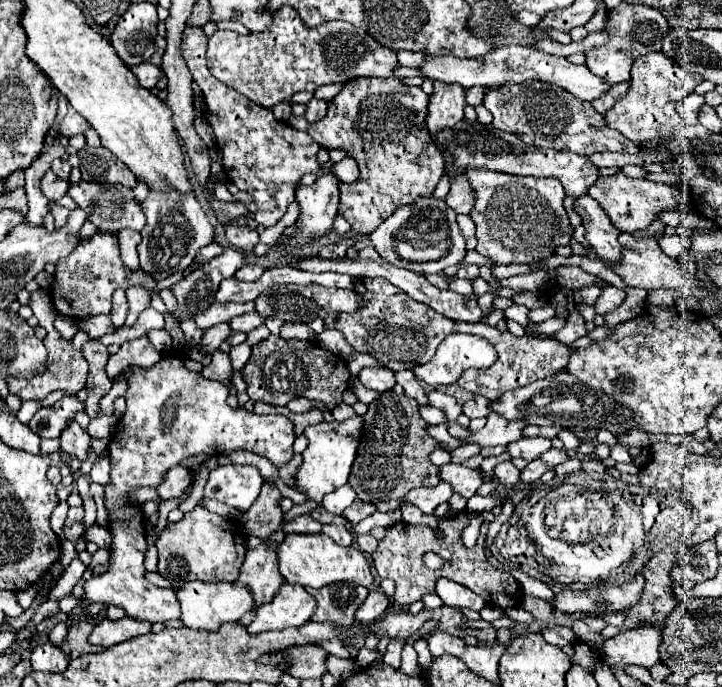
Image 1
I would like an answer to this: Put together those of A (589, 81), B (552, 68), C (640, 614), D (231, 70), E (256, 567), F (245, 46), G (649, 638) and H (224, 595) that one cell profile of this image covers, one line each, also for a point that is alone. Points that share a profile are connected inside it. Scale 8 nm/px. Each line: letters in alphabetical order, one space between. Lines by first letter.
A B
C
D F
E
G
H

